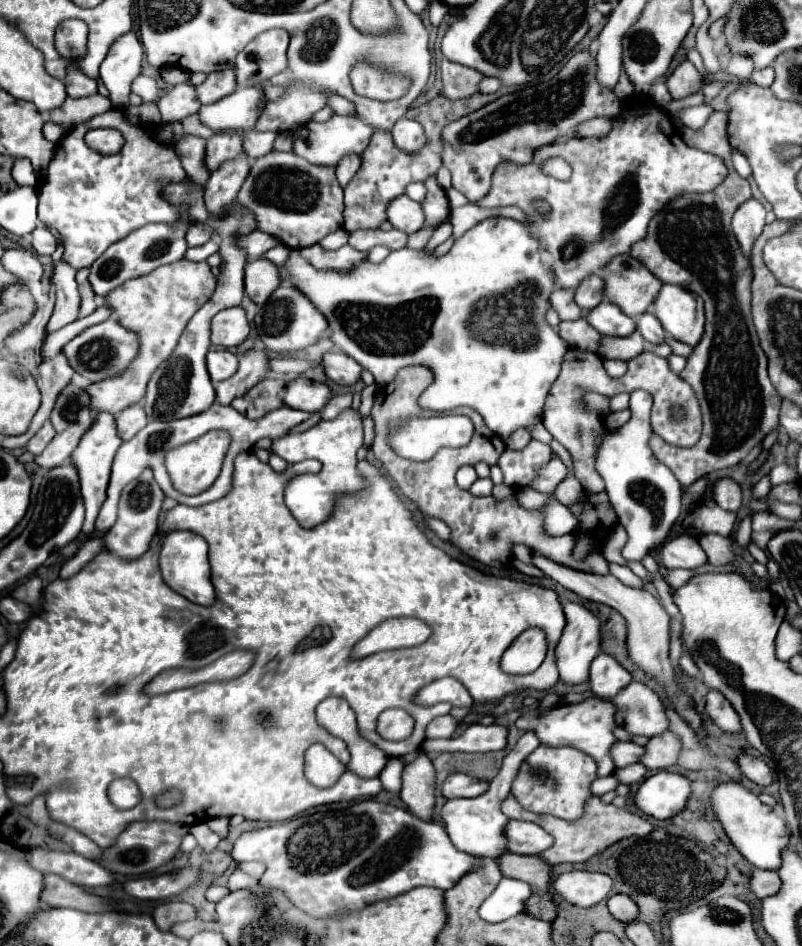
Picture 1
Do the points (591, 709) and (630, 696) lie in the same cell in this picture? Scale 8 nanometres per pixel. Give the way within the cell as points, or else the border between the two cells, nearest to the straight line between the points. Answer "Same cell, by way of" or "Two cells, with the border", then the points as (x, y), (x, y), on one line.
Two cells, with the border (609, 700), (610, 704), (612, 704), (612, 706), (614, 706), (615, 708), (614, 720), (616, 721), (617, 725)

